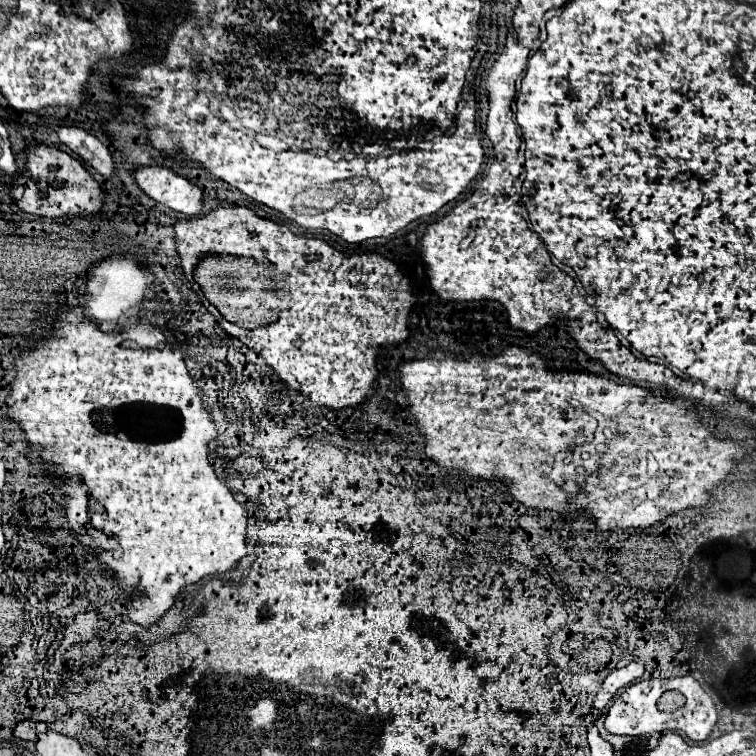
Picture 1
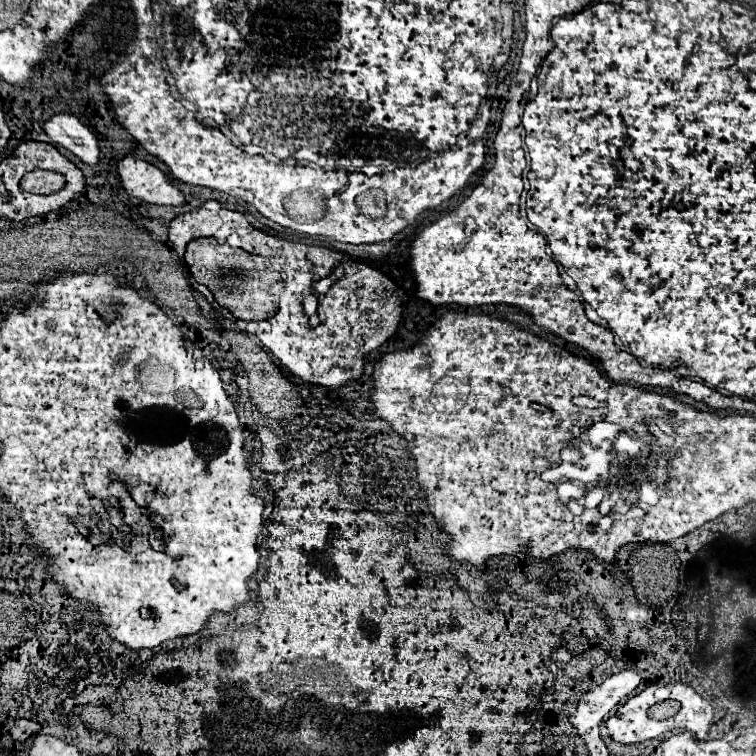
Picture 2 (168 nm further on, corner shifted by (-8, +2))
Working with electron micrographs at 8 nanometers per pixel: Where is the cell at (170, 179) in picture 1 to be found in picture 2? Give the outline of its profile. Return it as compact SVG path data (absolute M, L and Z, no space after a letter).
M126 156L118 162L118 178L120 186L130 194L148 204L170 204L182 206L184 194L168 182L168 178L152 164Z

